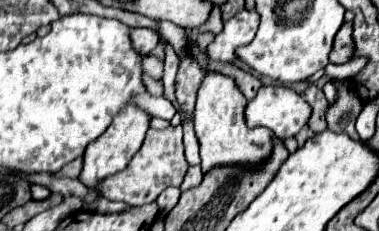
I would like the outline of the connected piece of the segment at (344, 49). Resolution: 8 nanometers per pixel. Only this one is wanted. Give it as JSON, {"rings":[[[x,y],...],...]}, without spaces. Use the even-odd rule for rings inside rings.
{"rings":[[[344,22],[342,28],[338,30],[334,38],[334,48],[330,52],[330,62],[332,64],[344,64],[352,58],[352,22]]]}

